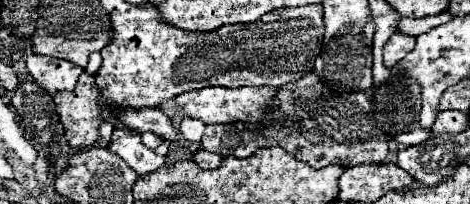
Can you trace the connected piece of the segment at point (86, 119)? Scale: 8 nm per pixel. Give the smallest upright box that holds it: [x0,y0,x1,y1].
[53,72,103,148]

